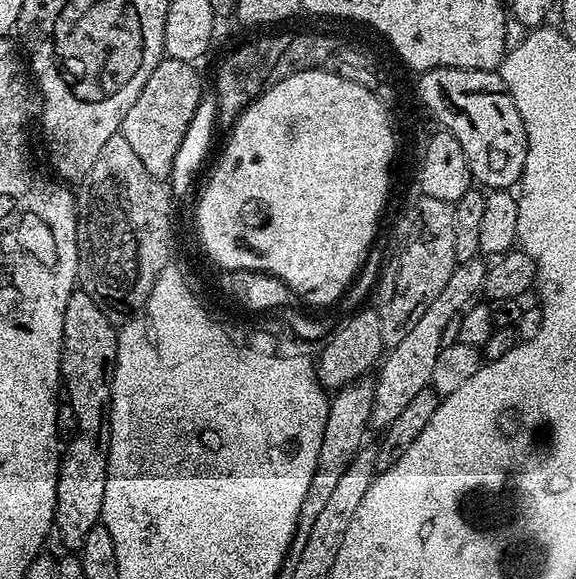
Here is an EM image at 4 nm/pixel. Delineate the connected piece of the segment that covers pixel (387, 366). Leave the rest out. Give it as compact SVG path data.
M483 260L461 261L450 275L446 287L438 291L438 296L426 312L419 317L418 323L405 337L402 343L391 346L386 356L379 362L380 375L374 379L374 407L372 408L371 428L383 431L388 428L394 419L400 414L418 391L429 388L432 384L432 372L434 371L434 359L438 359L440 350L444 348L442 343L442 331L446 331L446 323L450 319L459 317L468 308L475 293L479 294L484 288L484 280L488 274L488 265Z

